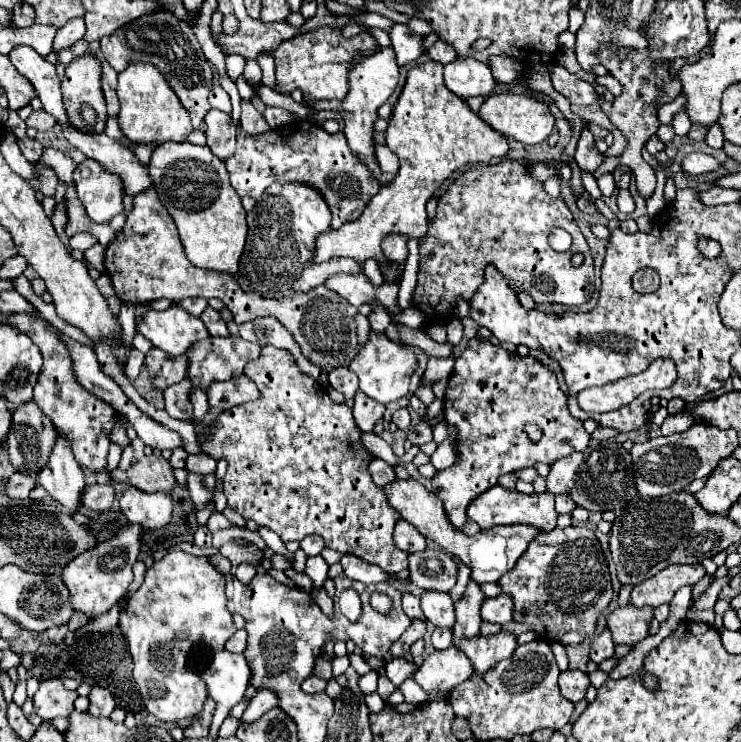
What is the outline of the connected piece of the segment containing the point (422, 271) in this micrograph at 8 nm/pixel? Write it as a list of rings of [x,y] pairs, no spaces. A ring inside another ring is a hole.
[[[501,160],[497,164],[481,164],[471,170],[461,172],[447,190],[439,196],[435,218],[429,220],[429,230],[419,242],[419,274],[417,286],[413,290],[413,306],[423,314],[425,328],[431,324],[447,324],[455,312],[457,298],[471,300],[485,280],[485,266],[493,264],[503,274],[507,284],[515,294],[527,292],[537,304],[565,304],[581,306],[593,294],[593,258],[585,236],[581,234],[573,214],[561,198],[553,198],[543,190],[543,184],[527,174],[527,166],[519,160]],[[553,228],[565,228],[573,236],[573,244],[567,252],[555,252],[547,236]],[[573,254],[583,254],[585,260],[581,266],[573,266]]]

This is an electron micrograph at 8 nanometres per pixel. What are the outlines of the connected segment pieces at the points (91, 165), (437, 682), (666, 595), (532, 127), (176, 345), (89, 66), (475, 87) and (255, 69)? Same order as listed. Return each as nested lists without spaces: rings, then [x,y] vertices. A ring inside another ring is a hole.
[[[83,160],[73,174],[77,196],[93,222],[109,222],[123,210],[123,184],[117,174],[107,172],[97,160]]]
[[[457,646],[445,650],[435,650],[425,656],[423,664],[415,672],[415,682],[425,690],[425,694],[443,694],[449,696],[453,688],[465,682],[473,674],[465,654]]]
[[[685,564],[685,566],[667,566],[659,574],[643,580],[631,592],[631,604],[641,608],[645,604],[657,608],[661,604],[669,604],[673,594],[687,584],[697,584],[705,576],[705,568],[701,564]]]
[[[491,94],[485,104],[481,106],[479,116],[497,132],[501,132],[503,136],[511,136],[523,144],[539,144],[543,140],[549,138],[553,126],[555,126],[555,118],[549,112],[549,106],[529,98],[529,96],[517,96],[517,94]]]
[[[171,306],[163,312],[149,310],[137,324],[137,332],[149,338],[155,348],[169,352],[171,356],[185,354],[197,340],[211,338],[201,318],[189,314],[181,306]]]
[[[93,54],[77,56],[65,70],[65,78],[61,80],[63,104],[69,116],[69,122],[83,132],[103,132],[107,122],[107,108],[101,96],[101,60]]]
[[[455,58],[445,66],[445,86],[467,100],[473,96],[489,96],[497,80],[491,74],[489,64],[475,58]]]
[[[255,60],[247,62],[247,70],[244,70],[244,76],[255,92],[261,88],[261,70],[259,70],[259,64]]]

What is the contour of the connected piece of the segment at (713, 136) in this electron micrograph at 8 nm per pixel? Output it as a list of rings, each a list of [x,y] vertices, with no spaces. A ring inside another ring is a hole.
[[[715,122],[709,130],[707,130],[707,138],[705,138],[705,142],[711,146],[711,148],[715,148],[715,150],[719,150],[721,146],[723,146],[723,132],[721,132],[721,126]]]

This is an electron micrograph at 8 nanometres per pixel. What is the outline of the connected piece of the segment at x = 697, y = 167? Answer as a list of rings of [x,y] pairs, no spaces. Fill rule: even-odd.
[[[691,152],[689,156],[685,156],[681,160],[681,170],[685,170],[691,176],[713,172],[713,170],[717,170],[717,166],[719,166],[719,162],[713,156],[703,154],[703,152]]]

